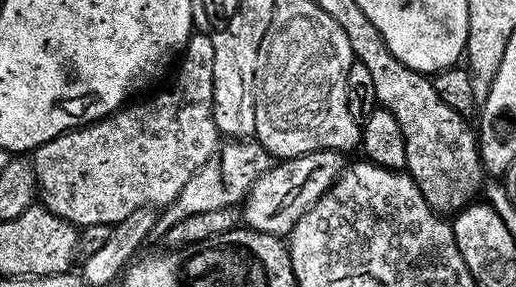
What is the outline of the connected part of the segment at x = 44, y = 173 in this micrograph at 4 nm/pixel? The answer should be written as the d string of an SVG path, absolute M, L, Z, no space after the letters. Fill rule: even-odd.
M191 33L180 51L180 57L169 75L170 83L143 102L131 101L107 118L75 126L60 136L40 144L32 151L36 172L36 198L56 216L68 220L76 228L104 224L116 226L132 212L147 208L165 208L204 164L218 151L220 135L214 119L212 67L216 61L214 39L209 33Z

